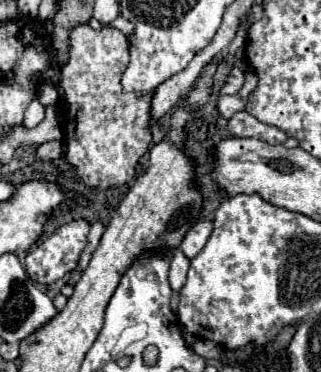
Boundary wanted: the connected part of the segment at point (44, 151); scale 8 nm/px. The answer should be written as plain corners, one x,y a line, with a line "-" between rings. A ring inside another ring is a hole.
53,140
53,142
45,142
37,148
37,156
41,160
57,160
63,154
63,144
61,140

